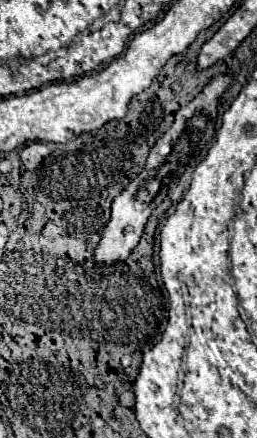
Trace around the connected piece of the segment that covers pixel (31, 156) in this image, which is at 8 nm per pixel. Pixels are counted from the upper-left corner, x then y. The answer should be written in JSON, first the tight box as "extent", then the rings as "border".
{"extent":[20,141,52,169],"border":[[[34,141],[34,143],[28,143],[28,145],[22,149],[20,159],[22,159],[22,163],[24,163],[26,169],[36,169],[36,167],[42,163],[42,159],[48,157],[50,153],[52,153],[52,151],[50,151],[50,147],[48,147],[46,143]]]}

